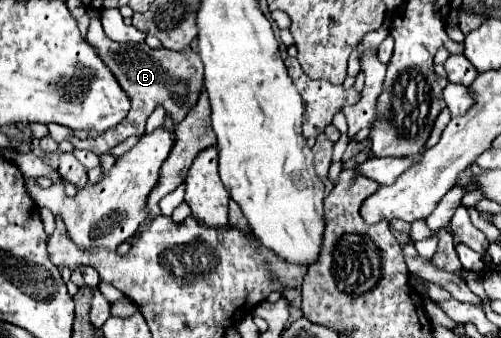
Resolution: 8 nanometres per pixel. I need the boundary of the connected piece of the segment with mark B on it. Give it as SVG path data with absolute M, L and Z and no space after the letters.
M96 17L90 19L90 29L88 29L86 39L96 49L100 59L110 67L110 71L116 75L122 89L132 99L132 109L120 125L108 129L106 133L102 133L94 139L86 139L86 141L78 143L80 149L88 149L96 155L108 153L112 147L122 143L126 137L142 135L146 129L146 119L154 111L156 105L162 105L166 109L166 113L172 115L172 121L180 123L188 115L188 111L194 107L194 103L198 101L200 91L202 91L202 61L198 59L196 51L192 51L192 49L170 51L164 47L150 49L144 43L128 43L128 45L114 43L104 35L102 23Z

